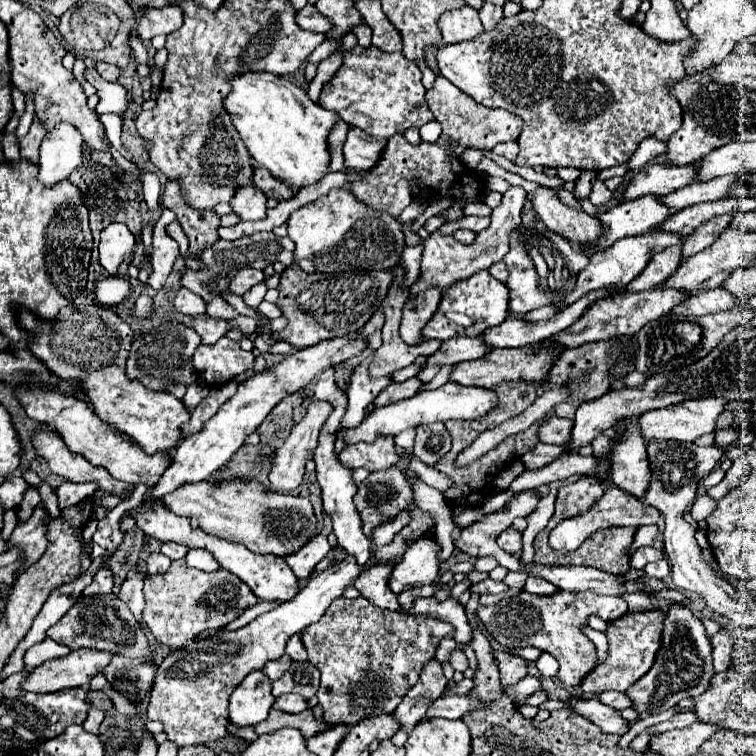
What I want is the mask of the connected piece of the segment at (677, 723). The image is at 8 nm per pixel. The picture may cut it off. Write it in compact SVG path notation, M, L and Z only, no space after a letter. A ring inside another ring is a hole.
M682 710L682 712L676 712L670 720L652 726L650 730L658 730L658 734L660 734L660 732L666 732L666 730L674 730L674 728L686 728L686 726L690 726L694 722L698 722L696 714L692 710Z

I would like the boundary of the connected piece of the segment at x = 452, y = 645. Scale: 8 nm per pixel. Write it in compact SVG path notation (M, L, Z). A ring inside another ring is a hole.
M443 638L436 650L435 658L441 663L449 662L450 654L457 646L458 645L453 638Z

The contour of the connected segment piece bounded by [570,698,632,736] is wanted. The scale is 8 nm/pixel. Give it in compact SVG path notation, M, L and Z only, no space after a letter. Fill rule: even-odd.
M572 698L570 704L574 706L574 712L578 712L584 718L590 718L604 734L622 736L632 728L630 720L622 718L618 710L602 704L596 698Z

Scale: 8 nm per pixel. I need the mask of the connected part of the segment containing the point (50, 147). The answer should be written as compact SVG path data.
M58 124L50 130L40 146L38 180L44 186L56 186L68 180L70 172L80 166L82 136L70 124Z

